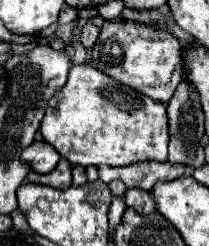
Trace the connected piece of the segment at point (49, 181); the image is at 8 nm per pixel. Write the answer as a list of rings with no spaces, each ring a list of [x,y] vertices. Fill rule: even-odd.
[[[61,158],[61,162],[57,164],[57,168],[49,174],[39,174],[39,172],[29,172],[27,176],[27,182],[35,182],[35,184],[45,184],[45,186],[51,186],[51,188],[59,188],[59,190],[67,190],[73,186],[73,180],[71,180],[71,162]]]

